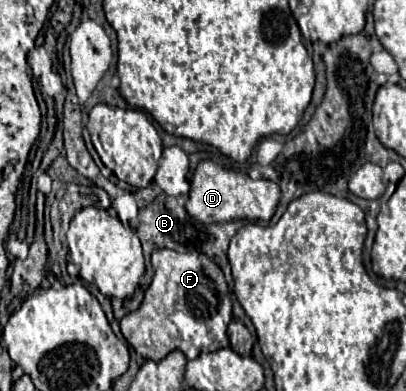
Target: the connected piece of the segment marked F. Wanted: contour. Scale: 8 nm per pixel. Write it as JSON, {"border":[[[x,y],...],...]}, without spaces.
{"border":[[[172,249],[152,251],[154,279],[144,293],[142,305],[124,315],[120,321],[122,335],[144,359],[160,361],[170,351],[180,349],[186,359],[194,359],[204,347],[218,351],[228,347],[228,313],[232,311],[232,299],[228,305],[228,285],[222,269],[200,251],[178,253]]]}

